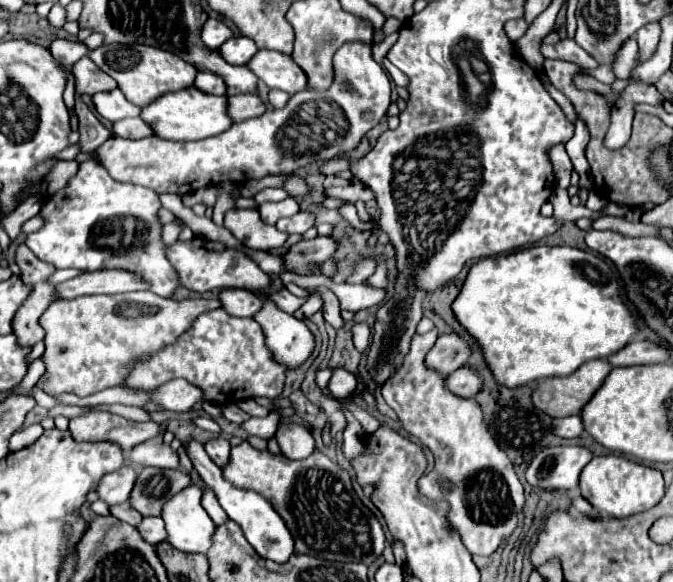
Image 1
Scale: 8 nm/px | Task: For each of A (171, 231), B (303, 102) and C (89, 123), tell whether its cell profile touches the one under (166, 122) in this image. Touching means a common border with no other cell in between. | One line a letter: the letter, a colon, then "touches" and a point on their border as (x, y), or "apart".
A: apart
B: touches (193, 140)
C: apart

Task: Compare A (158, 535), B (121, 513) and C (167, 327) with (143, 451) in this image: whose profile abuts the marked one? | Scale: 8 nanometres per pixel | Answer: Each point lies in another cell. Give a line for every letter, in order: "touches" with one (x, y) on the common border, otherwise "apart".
A: apart
B: apart
C: apart

